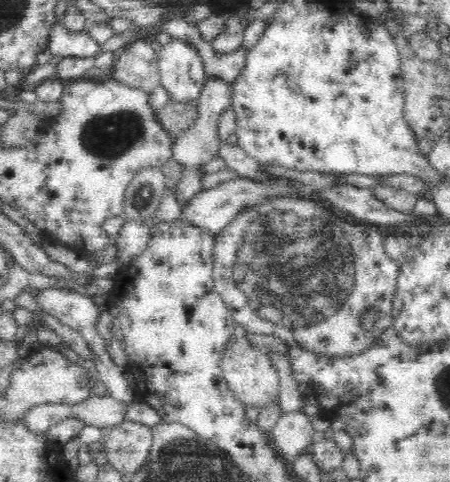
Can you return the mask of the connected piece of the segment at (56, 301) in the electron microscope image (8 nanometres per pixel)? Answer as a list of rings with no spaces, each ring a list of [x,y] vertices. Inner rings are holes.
[[[43,288],[34,298],[45,313],[78,331],[91,351],[104,348],[105,342],[98,331],[101,312],[90,296],[71,289]]]

